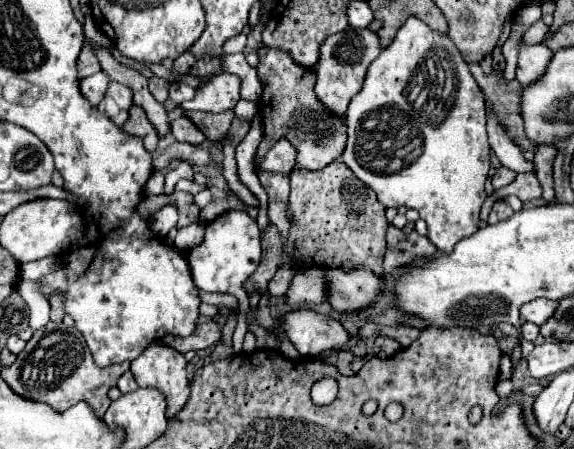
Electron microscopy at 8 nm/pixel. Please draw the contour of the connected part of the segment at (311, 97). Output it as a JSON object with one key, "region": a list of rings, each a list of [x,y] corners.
{"region":[[[261,44],[257,54],[259,54],[257,76],[263,86],[263,92],[257,100],[257,114],[263,116],[263,140],[257,148],[255,158],[261,162],[263,156],[273,148],[273,144],[285,138],[297,150],[295,168],[303,170],[325,168],[329,162],[343,154],[347,142],[345,118],[335,116],[319,102],[317,94],[313,92],[315,72],[311,68],[301,68],[299,64],[295,64],[291,54],[281,48]]]}

